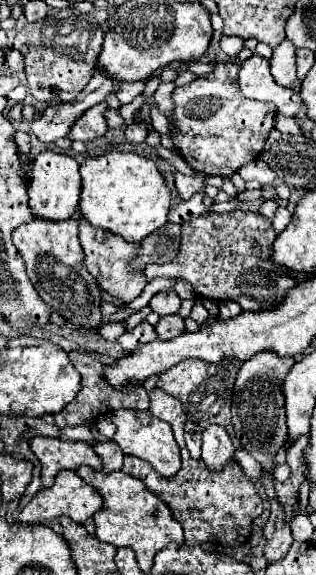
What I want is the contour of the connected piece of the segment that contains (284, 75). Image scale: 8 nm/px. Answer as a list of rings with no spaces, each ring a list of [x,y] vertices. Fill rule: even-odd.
[[[288,38],[274,48],[270,68],[276,82],[282,82],[284,86],[296,82],[296,46]]]

